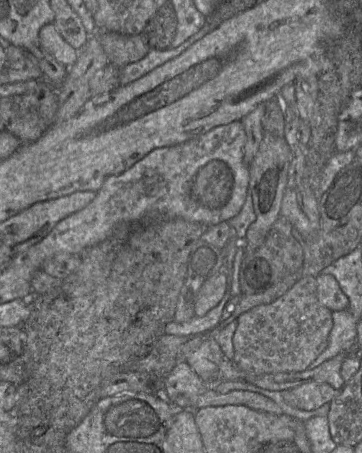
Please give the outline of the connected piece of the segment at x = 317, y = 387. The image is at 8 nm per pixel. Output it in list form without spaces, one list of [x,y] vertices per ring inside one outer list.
[[[308,382],[293,389],[283,390],[285,402],[300,410],[310,411],[330,404],[341,389],[334,389],[325,382]]]

